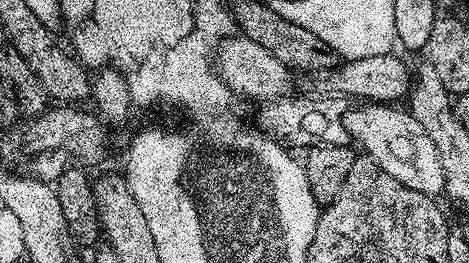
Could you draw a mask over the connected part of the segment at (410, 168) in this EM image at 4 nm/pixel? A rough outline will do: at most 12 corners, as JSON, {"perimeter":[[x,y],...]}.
{"perimeter":[[364,102],[343,114],[389,177],[444,194],[441,157],[410,110]]}

